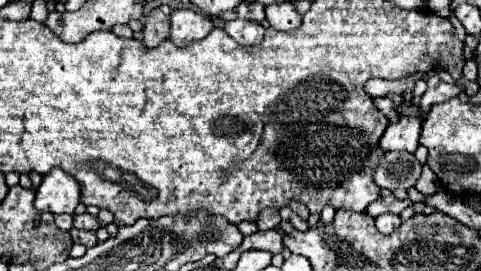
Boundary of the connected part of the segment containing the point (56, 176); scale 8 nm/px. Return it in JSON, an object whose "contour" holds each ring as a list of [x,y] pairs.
{"contour":[[[53,168],[43,176],[35,192],[35,208],[53,214],[73,214],[79,204],[79,184],[61,168]]]}

